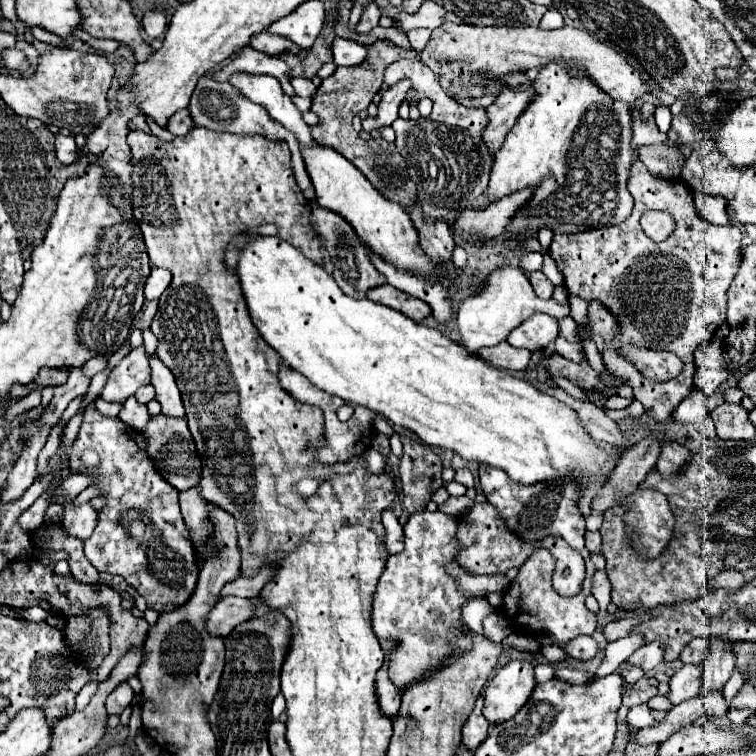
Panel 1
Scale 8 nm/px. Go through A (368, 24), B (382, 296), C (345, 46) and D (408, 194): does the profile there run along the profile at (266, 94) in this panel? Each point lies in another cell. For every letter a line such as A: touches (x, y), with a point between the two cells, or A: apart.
A: apart
B: apart
C: apart
D: touches (311, 134)

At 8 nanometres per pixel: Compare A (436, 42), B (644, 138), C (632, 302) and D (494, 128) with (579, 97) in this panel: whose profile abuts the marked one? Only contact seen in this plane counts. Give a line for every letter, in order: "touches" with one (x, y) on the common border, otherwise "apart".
A: touches (602, 89)
B: touches (632, 131)
C: touches (612, 224)
D: touches (516, 120)

